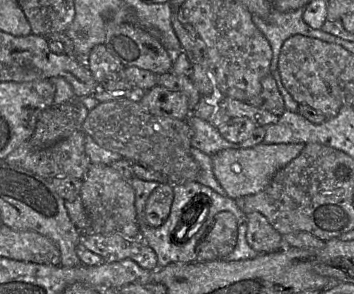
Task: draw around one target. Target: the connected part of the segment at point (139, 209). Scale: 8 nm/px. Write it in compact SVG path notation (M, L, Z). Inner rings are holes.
M136 177L128 182L130 182L130 185L135 190L135 206L140 238L155 251L159 268L174 262L195 262L196 246L208 234L214 222L215 215L220 211L232 212L238 222L237 244L234 250L224 257L223 260L237 261L252 259L259 255L247 241L247 215L243 212L237 200L227 195L220 195L212 188L198 181L173 185L174 198L169 216L161 226L152 227L147 223L145 218L145 205L150 194L158 188L161 183L158 181L145 181Z

